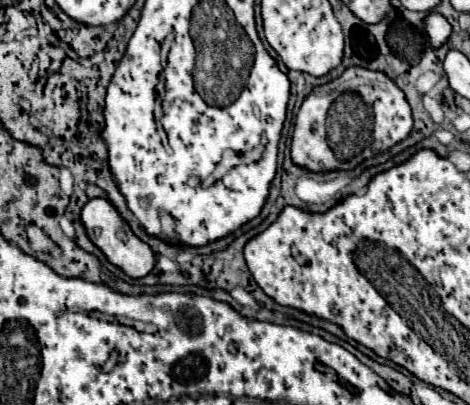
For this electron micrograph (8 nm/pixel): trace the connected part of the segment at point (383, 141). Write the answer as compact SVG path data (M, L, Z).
M347 67L339 79L315 87L303 101L293 129L291 159L295 165L315 173L351 171L365 159L381 155L407 139L411 127L411 107L403 91L387 75L361 67Z

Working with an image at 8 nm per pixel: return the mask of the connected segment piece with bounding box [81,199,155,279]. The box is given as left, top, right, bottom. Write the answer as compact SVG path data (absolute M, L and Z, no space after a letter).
M91 199L83 211L81 211L81 223L89 235L89 239L103 251L103 255L115 265L119 267L125 275L129 275L131 279L141 279L145 275L151 273L153 265L155 265L155 257L153 251L149 249L149 245L145 245L143 241L139 241L131 229L127 227L127 223L119 217L117 209L107 201L107 199Z

